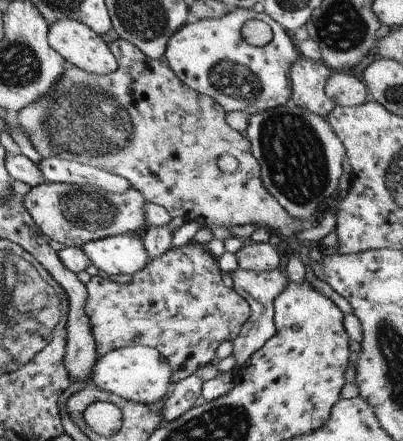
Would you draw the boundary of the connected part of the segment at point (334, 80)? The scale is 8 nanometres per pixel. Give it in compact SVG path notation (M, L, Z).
M333 71L324 90L337 106L353 107L367 101L364 81L346 71Z

